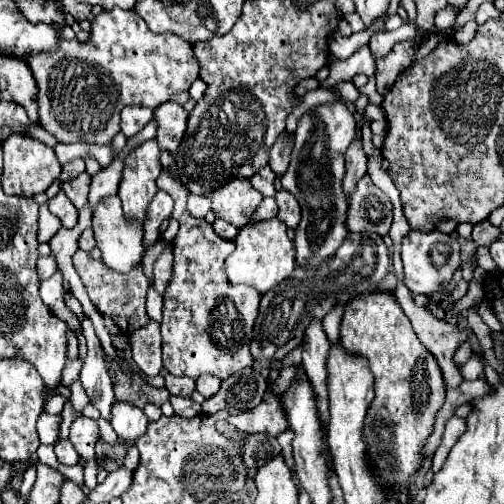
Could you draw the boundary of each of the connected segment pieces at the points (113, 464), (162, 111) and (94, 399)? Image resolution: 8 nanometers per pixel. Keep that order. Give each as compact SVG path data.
M103 439L97 441L95 445L95 451L97 451L97 459L99 459L99 465L105 469L105 471L115 471L123 465L123 459L127 455L127 447L125 441L119 439L117 445L109 445L105 443Z
M161 103L159 107L153 109L153 121L157 123L157 141L163 151L177 153L177 147L181 143L181 137L185 133L185 123L187 123L187 111L173 103Z
M83 319L83 335L87 339L87 359L83 363L81 369L81 383L91 399L91 403L101 411L101 417L105 421L111 421L111 407L115 403L113 399L113 385L111 385L111 377L107 373L105 367L105 359L103 359L103 349L101 343L93 331L93 323L89 319Z

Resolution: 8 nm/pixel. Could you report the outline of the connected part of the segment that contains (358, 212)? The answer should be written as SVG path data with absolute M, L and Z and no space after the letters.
M369 175L361 177L355 191L349 195L349 211L347 211L347 229L349 231L375 231L381 235L389 233L393 221L393 205L379 191Z

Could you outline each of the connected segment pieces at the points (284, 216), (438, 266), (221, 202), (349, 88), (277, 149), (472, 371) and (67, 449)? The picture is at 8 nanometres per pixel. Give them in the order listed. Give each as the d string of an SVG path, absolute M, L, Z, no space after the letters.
M281 189L281 191L275 193L275 201L277 201L277 205L279 205L277 219L281 219L287 227L295 229L295 227L299 225L299 221L301 221L301 209L299 209L295 197L293 197L289 191Z
M411 231L403 239L401 259L403 259L405 283L407 283L409 291L423 293L423 295L433 295L433 293L443 291L451 283L455 271L461 265L459 241L455 237L451 237L451 235L441 233L441 231L433 231L433 233Z
M229 181L229 185L223 185L211 195L211 209L219 219L239 229L249 223L261 199L261 193L257 193L249 181Z
M347 81L347 83L339 83L339 85L337 85L337 89L339 89L341 97L345 97L345 99L349 99L349 101L356 101L357 97L361 95L361 93L359 93L359 89L357 89L351 81Z
M281 133L281 137L277 137L277 141L275 141L275 145L271 149L271 157L269 157L269 167L275 171L275 175L281 177L287 171L291 149L293 149L293 135Z
M473 353L471 359L459 367L463 379L479 379L485 373L485 357L481 353Z
M61 439L59 443L55 443L55 455L57 455L59 463L63 463L63 465L77 465L79 463L77 451L73 449L69 439Z

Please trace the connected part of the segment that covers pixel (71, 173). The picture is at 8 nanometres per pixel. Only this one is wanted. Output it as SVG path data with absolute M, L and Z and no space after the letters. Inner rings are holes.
M73 159L69 163L63 165L63 171L61 171L61 181L67 181L67 179L75 179L77 175L81 175L85 171L85 163L83 159Z

